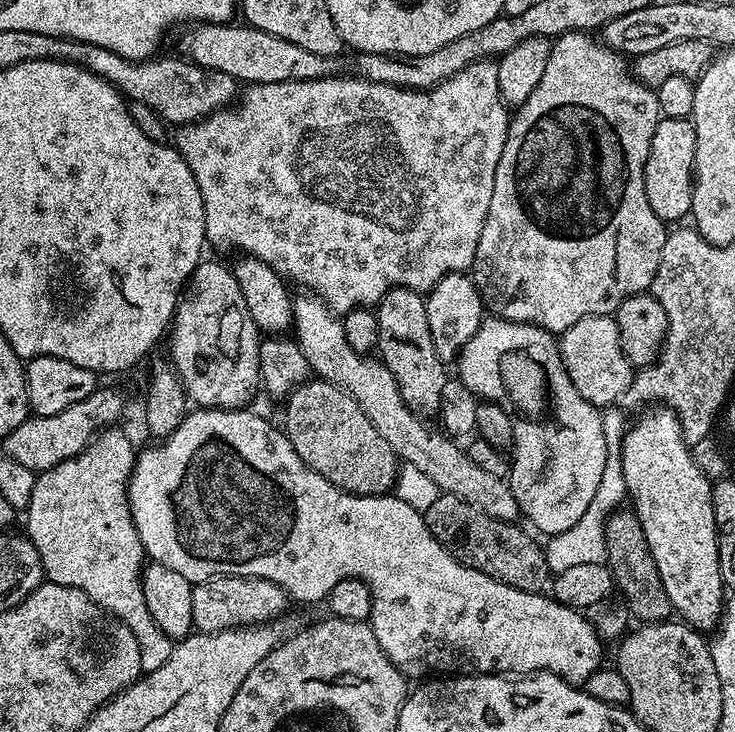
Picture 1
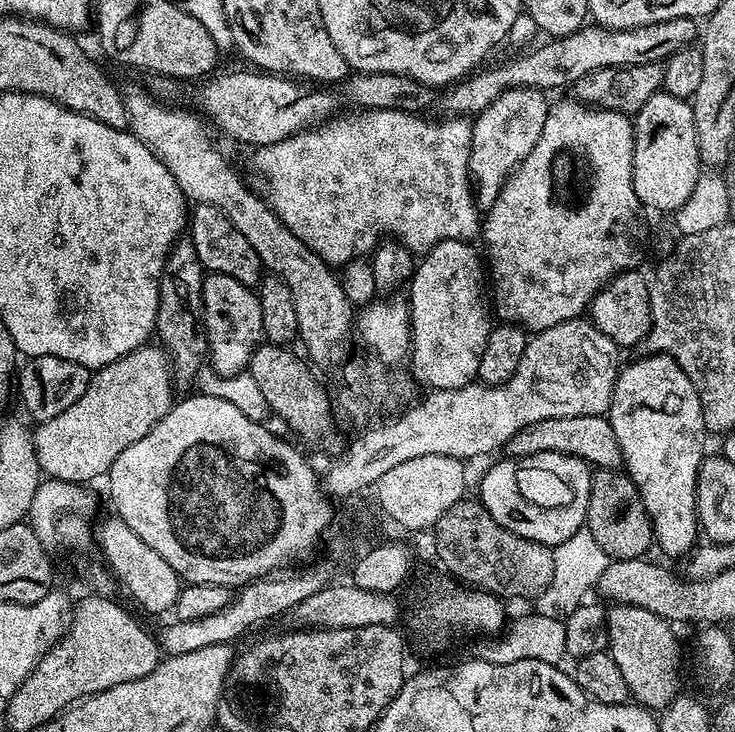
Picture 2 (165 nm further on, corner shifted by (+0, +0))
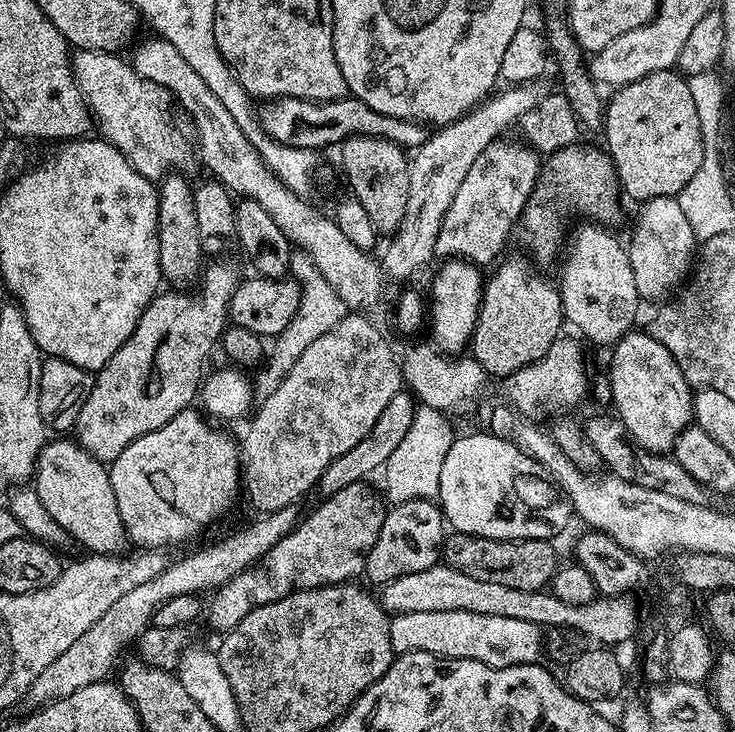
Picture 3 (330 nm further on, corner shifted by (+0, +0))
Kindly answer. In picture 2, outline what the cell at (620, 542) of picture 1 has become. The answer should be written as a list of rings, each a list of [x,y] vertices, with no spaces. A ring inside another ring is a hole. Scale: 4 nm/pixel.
[[[597,467],[590,482],[590,502],[586,527],[594,534],[594,542],[606,550],[609,558],[634,560],[647,557],[648,547],[653,547],[652,522],[644,508],[642,498],[627,471]]]

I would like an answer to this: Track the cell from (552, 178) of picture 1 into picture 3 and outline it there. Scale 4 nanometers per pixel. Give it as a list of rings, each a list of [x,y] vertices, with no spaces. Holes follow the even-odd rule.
[[[557,147],[556,151],[547,157],[546,167],[541,171],[540,179],[528,205],[518,221],[518,236],[524,239],[528,247],[527,255],[537,265],[548,264],[556,255],[562,252],[560,239],[564,236],[564,224],[560,219],[571,212],[577,212],[592,222],[608,222],[620,212],[620,204],[616,195],[621,195],[622,189],[616,179],[616,167],[607,151],[596,148],[564,148]]]

